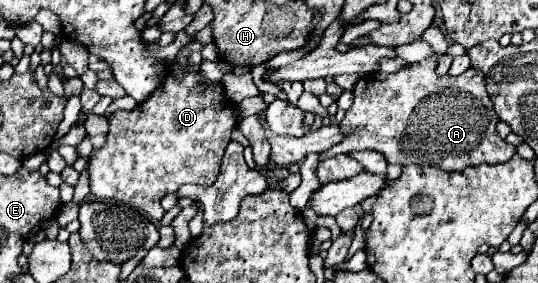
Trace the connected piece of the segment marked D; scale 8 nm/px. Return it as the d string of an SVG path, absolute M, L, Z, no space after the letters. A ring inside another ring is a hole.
M192 68L182 82L168 76L156 92L134 110L108 114L108 134L102 148L92 150L88 162L90 194L102 202L124 202L152 220L162 220L160 200L182 184L214 184L224 148L236 120L220 120L220 112L232 104L220 88L200 92L196 88L204 78Z

